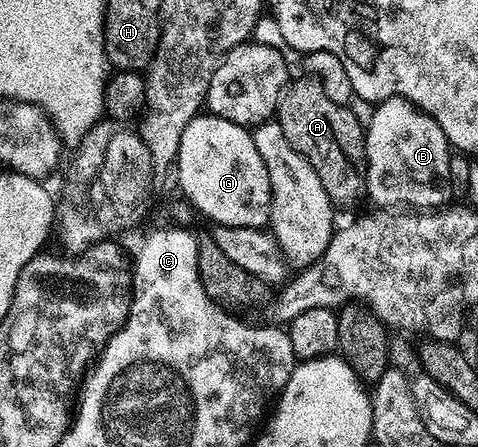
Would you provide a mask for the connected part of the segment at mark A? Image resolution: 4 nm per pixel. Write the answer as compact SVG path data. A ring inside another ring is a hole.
M299 74L299 77L288 79L279 89L275 98L274 119L279 121L281 130L285 130L285 138L289 138L289 146L297 150L317 170L326 194L336 209L351 208L359 199L364 199L364 125L359 124L351 109L346 104L333 102L329 94L321 86L321 82L313 76Z

